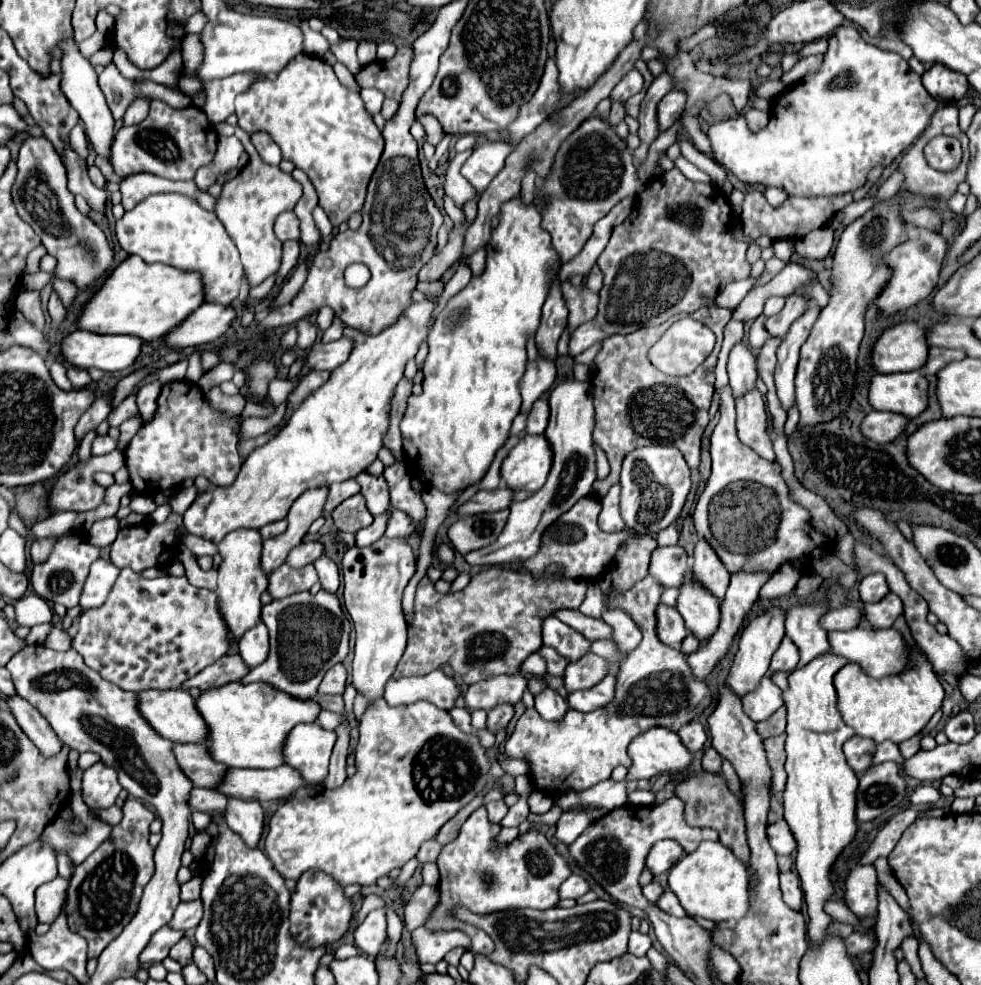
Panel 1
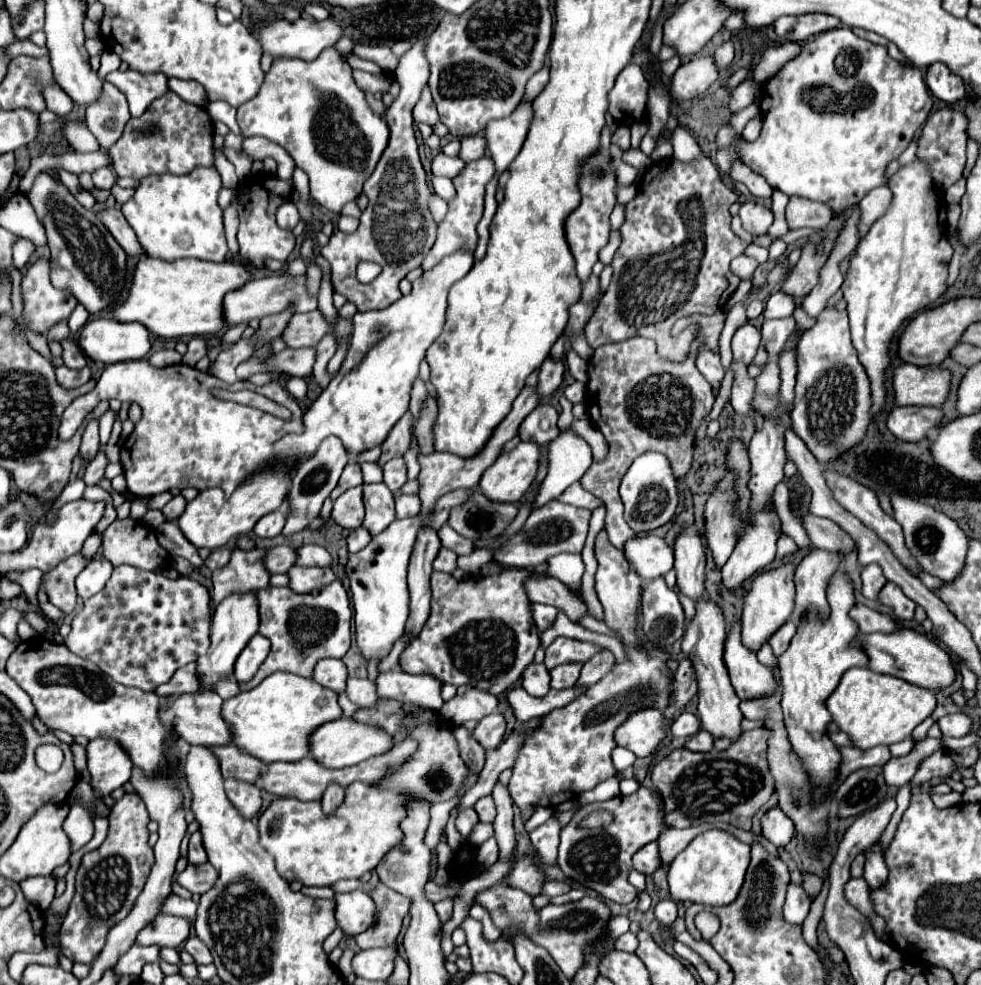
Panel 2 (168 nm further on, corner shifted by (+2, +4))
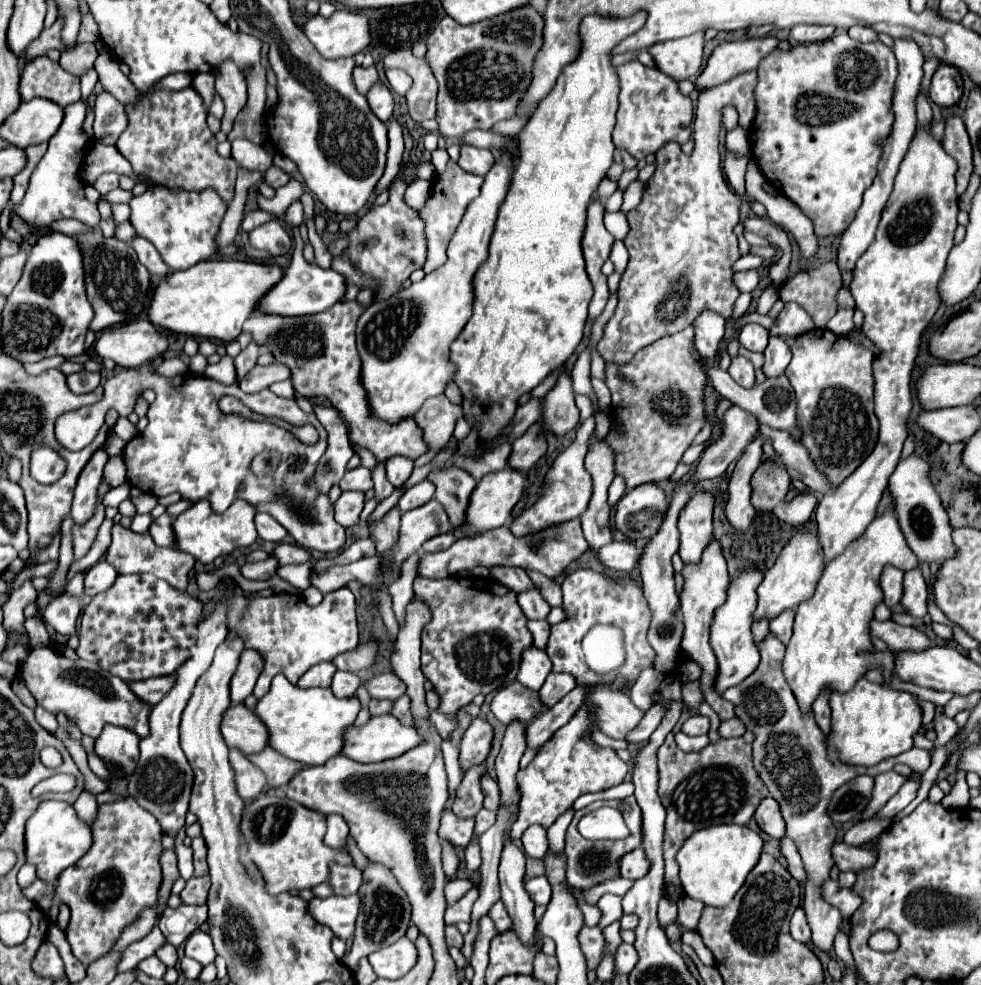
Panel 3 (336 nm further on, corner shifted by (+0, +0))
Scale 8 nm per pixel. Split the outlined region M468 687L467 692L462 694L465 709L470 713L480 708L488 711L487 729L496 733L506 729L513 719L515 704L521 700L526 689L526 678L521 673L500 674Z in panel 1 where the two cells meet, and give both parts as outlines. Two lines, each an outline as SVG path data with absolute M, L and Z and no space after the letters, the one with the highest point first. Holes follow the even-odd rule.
M521 673L500 674L468 687L467 692L462 694L466 702L465 709L470 713L480 708L489 711L497 704L517 704L525 692L526 678Z
M509 703L497 704L488 711L487 729L496 733L500 729L506 729L507 724L513 719L515 715L515 705Z

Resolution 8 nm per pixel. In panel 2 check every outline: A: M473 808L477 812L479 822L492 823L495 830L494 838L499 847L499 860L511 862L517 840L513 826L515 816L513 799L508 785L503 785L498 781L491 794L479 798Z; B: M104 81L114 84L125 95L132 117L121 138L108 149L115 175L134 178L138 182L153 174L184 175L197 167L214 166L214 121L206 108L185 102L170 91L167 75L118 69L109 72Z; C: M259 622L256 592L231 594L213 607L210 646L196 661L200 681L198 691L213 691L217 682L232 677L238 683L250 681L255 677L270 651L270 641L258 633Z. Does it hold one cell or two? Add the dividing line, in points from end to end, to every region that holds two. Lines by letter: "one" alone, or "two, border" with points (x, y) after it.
A: two, border (490, 795), (495, 809), (495, 816), (492, 822)
B: two, border (169, 91), (157, 97), (140, 115), (132, 117)
C: two, border (258, 633), (255, 633), (248, 640), (238, 654), (233, 664), (233, 677)

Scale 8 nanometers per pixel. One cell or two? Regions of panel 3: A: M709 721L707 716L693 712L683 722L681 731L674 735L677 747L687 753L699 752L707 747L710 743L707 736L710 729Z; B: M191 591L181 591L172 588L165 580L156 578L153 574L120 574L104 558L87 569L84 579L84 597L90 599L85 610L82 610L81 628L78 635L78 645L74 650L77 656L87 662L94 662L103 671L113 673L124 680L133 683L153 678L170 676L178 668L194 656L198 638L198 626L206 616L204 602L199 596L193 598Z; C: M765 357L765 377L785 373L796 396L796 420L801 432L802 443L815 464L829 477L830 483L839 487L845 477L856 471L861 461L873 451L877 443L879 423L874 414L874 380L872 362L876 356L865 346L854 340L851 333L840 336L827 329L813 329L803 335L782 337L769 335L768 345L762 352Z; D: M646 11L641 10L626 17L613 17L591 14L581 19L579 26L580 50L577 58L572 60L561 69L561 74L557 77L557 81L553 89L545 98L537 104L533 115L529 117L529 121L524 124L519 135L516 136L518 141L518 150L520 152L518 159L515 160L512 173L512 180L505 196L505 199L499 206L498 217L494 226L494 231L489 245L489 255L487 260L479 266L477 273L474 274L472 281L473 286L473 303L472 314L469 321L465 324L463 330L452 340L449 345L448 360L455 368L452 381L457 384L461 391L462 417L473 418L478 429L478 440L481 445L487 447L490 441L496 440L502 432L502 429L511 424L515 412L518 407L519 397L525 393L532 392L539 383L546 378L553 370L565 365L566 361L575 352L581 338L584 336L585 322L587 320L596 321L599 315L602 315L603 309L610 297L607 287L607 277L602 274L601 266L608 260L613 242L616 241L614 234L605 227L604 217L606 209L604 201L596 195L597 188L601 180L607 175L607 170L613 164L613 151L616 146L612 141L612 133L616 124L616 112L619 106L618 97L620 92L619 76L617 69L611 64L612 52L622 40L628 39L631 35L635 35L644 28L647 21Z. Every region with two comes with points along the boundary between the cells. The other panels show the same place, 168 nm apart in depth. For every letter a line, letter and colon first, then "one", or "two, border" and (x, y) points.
A: two, border (680, 732), (682, 731), (689, 735), (706, 735)
B: two, border (117, 575), (109, 587), (90, 599)
C: two, border (784, 337), (791, 353), (784, 369), (785, 372)
D: two, border (595, 194), (586, 207), (580, 242), (586, 275), (593, 290), (587, 306), (588, 319)

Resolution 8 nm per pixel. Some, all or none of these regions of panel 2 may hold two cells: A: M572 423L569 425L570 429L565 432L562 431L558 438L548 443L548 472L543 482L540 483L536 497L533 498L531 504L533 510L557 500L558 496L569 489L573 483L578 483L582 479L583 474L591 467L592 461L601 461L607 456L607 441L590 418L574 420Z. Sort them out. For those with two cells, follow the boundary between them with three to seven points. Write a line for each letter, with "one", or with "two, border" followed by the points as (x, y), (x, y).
A: two, border (570, 429), (588, 443), (591, 449), (591, 457), (594, 460)

